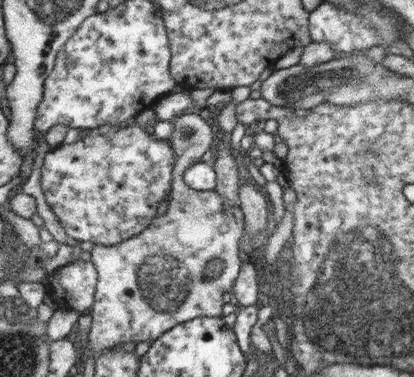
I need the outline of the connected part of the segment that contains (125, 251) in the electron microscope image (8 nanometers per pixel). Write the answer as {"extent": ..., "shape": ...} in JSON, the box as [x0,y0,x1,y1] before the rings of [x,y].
{"extent":[88,112,244,354],"shape":[[[190,112],[170,119],[174,131],[166,139],[174,148],[174,190],[165,214],[142,232],[115,245],[95,244],[90,251],[92,265],[98,270],[97,293],[88,337],[88,349],[101,354],[124,343],[153,341],[179,324],[195,318],[223,317],[223,293],[231,292],[243,263],[239,247],[244,233],[244,214],[240,205],[223,199],[218,192],[198,193],[185,182],[185,171],[215,141],[213,127],[204,120],[204,112]]]}

